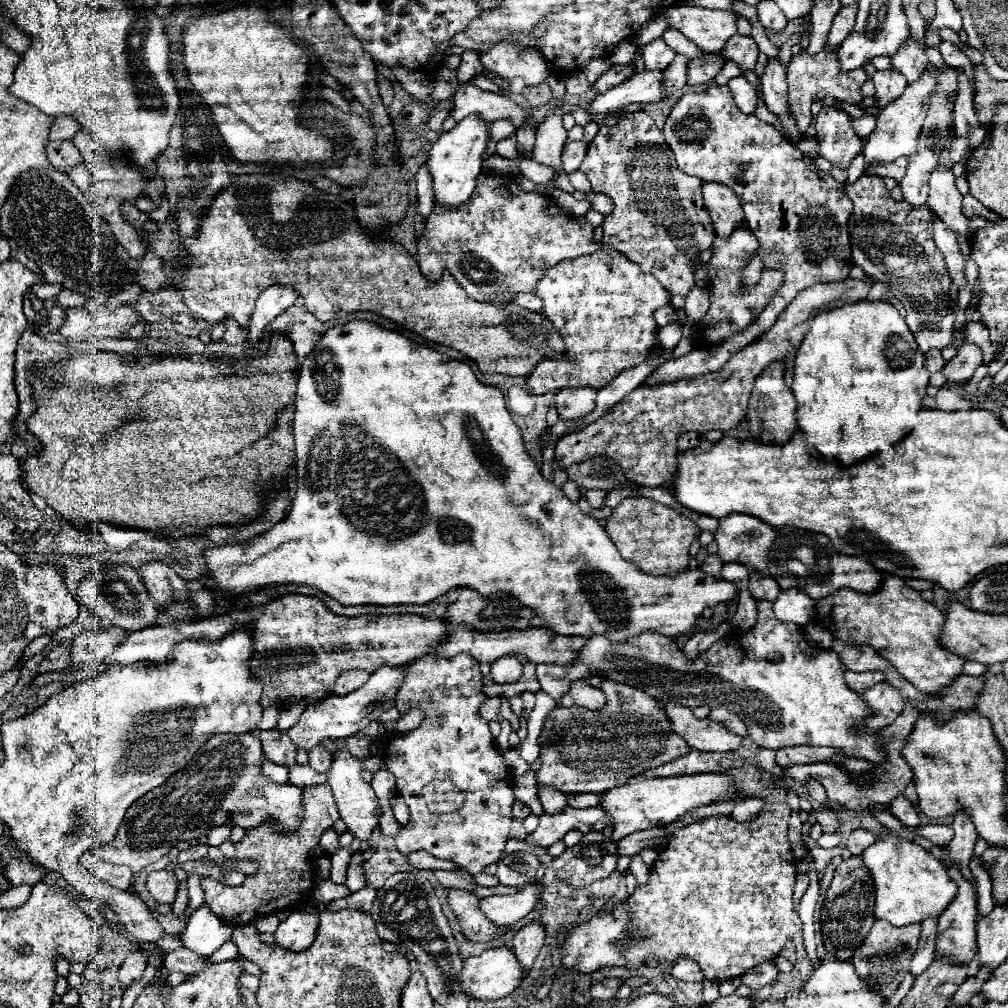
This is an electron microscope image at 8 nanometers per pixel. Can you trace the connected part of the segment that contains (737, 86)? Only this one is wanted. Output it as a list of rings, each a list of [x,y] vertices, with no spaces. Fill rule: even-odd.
[[[731,82],[733,86],[733,96],[741,112],[745,114],[755,114],[757,110],[757,94],[749,82]]]

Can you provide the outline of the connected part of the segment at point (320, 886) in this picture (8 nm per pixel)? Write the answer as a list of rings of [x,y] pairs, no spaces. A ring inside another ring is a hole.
[[[319,880],[319,882],[315,882],[315,888],[311,890],[311,896],[323,904],[337,900],[337,898],[345,898],[347,894],[349,894],[347,886],[333,884],[331,880]]]

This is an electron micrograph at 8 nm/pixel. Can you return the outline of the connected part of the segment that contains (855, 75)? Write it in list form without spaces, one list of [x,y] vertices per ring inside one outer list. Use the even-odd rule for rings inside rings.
[[[823,48],[819,54],[805,54],[799,52],[791,56],[791,62],[787,66],[787,108],[795,122],[799,124],[799,134],[805,134],[809,128],[813,116],[811,116],[811,104],[817,100],[825,100],[832,97],[843,102],[856,105],[864,96],[861,94],[861,86],[867,80],[865,68],[857,68],[851,72],[839,72],[839,56],[833,48]]]

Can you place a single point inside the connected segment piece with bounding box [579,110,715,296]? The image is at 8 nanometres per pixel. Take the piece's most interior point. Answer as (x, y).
(660, 222)

